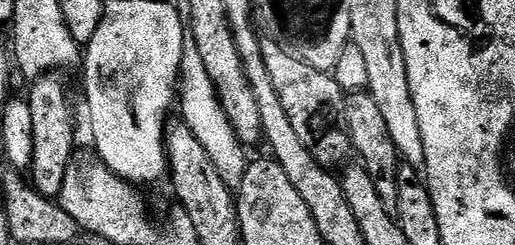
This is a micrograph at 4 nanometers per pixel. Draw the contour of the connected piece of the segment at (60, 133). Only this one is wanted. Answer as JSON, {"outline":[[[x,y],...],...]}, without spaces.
{"outline":[[[56,74],[41,76],[26,93],[30,115],[34,121],[34,158],[30,169],[30,183],[37,192],[46,197],[59,197],[62,182],[73,167],[72,151],[76,148],[76,120],[72,117],[72,104],[64,89],[61,77]]]}

